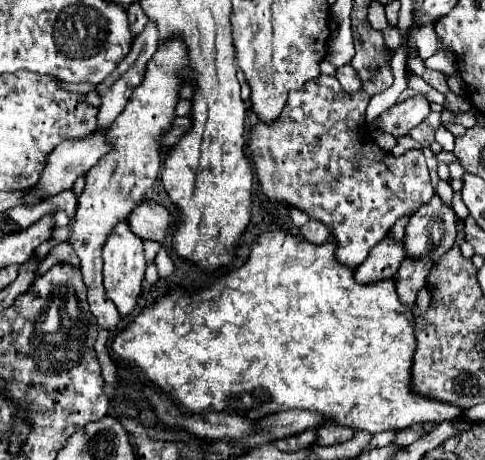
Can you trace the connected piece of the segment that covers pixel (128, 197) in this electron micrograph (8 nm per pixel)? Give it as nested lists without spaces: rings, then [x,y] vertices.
[[[172,38],[160,42],[156,54],[146,66],[144,82],[130,96],[124,112],[114,120],[108,130],[108,140],[114,146],[112,152],[100,158],[100,162],[88,170],[86,186],[78,198],[76,214],[72,226],[72,234],[68,238],[70,246],[80,258],[80,270],[84,276],[84,284],[88,288],[88,304],[90,312],[96,318],[100,330],[116,330],[120,316],[114,304],[106,298],[102,286],[102,246],[106,244],[112,228],[126,218],[126,212],[144,198],[144,194],[152,188],[160,174],[160,144],[158,138],[170,128],[174,116],[174,108],[178,102],[178,90],[182,80],[178,78],[178,70],[184,70],[188,62],[186,46],[182,40]]]

